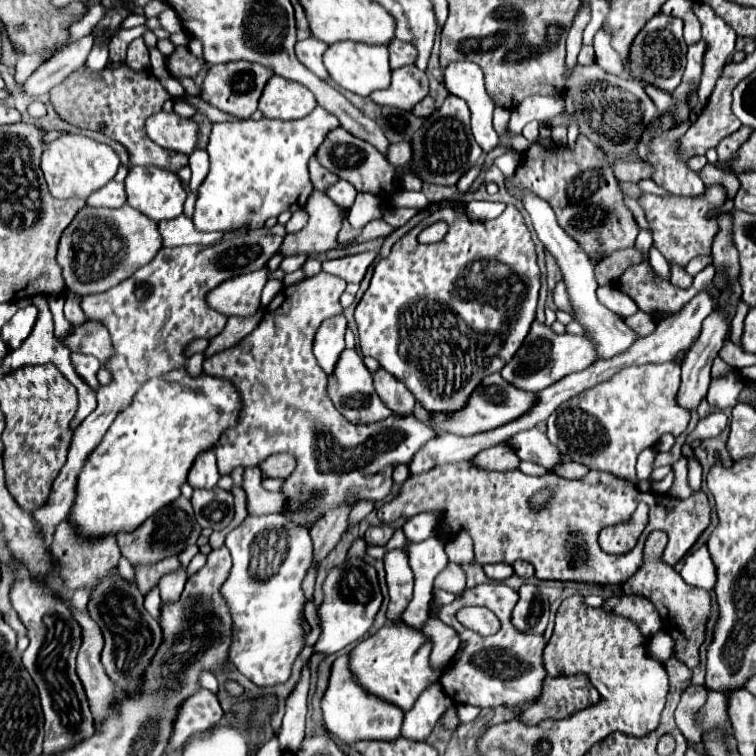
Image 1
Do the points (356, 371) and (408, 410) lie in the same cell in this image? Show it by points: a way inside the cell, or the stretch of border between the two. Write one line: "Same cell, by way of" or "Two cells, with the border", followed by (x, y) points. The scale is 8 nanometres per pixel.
Two cells, with the border (373, 374), (373, 383), (376, 392), (378, 393), (378, 396), (380, 396), (381, 401), (384, 402), (384, 404), (393, 412), (393, 415)

